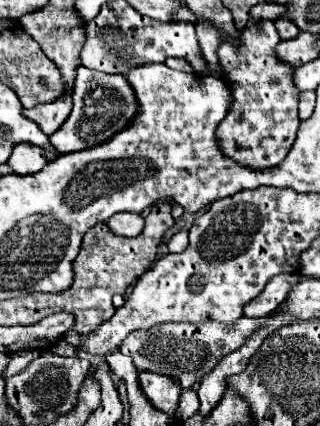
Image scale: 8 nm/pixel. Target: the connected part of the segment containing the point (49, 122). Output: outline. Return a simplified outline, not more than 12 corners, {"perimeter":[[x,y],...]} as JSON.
{"perimeter":[[72,97],[24,109],[24,115],[52,135],[72,111]]}

